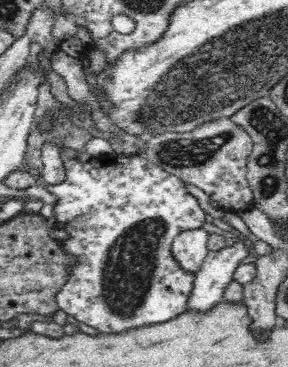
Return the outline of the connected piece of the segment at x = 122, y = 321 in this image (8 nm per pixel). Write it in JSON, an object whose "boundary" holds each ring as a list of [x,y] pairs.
{"boundary":[[[103,154],[103,156],[91,157],[87,162],[81,162],[78,159],[66,159],[63,166],[65,167],[65,178],[63,182],[54,185],[43,185],[51,194],[57,196],[57,202],[53,205],[53,214],[56,220],[56,228],[67,233],[67,239],[60,239],[62,251],[76,258],[76,263],[71,265],[70,277],[67,284],[56,294],[58,308],[70,314],[78,322],[83,322],[87,326],[92,326],[101,332],[123,332],[133,326],[143,326],[143,324],[157,324],[157,322],[167,322],[181,312],[187,310],[187,302],[191,296],[191,290],[195,286],[195,273],[185,271],[179,261],[173,258],[172,242],[185,229],[200,229],[205,221],[205,211],[199,207],[197,199],[185,189],[184,181],[178,176],[163,170],[145,156]]]}

